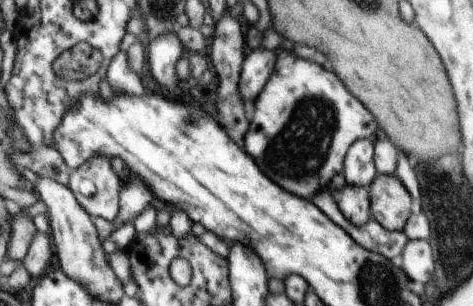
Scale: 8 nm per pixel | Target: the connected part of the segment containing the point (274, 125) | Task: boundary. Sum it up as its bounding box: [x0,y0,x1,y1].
[244,49,376,199]

